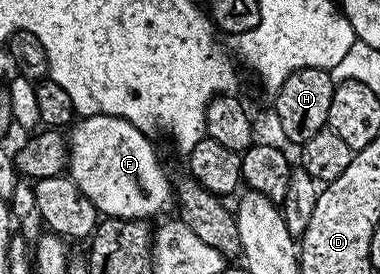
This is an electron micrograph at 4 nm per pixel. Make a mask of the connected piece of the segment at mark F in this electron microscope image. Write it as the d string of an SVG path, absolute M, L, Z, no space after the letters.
M89 115L80 118L78 122L70 128L69 131L69 178L79 186L81 193L85 193L85 197L89 197L89 201L93 201L93 205L98 209L100 216L109 219L145 219L154 220L154 215L159 215L168 206L173 203L173 183L169 178L167 180L167 171L163 168L163 163L159 160L159 155L155 152L155 147L150 143L148 132L138 131L129 121L125 121L121 117L113 117L112 115Z

